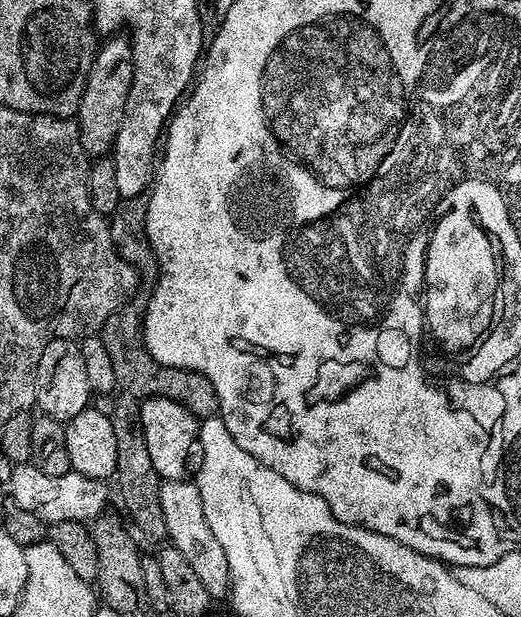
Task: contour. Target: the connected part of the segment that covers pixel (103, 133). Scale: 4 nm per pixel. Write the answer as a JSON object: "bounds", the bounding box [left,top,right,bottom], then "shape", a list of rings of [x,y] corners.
{"bounds":[77,34,134,157],"shape":[[[126,34],[104,38],[98,44],[77,112],[81,145],[88,157],[106,156],[114,148],[117,133],[121,133],[121,125],[127,116],[129,89],[133,85],[134,72],[133,49]]]}

